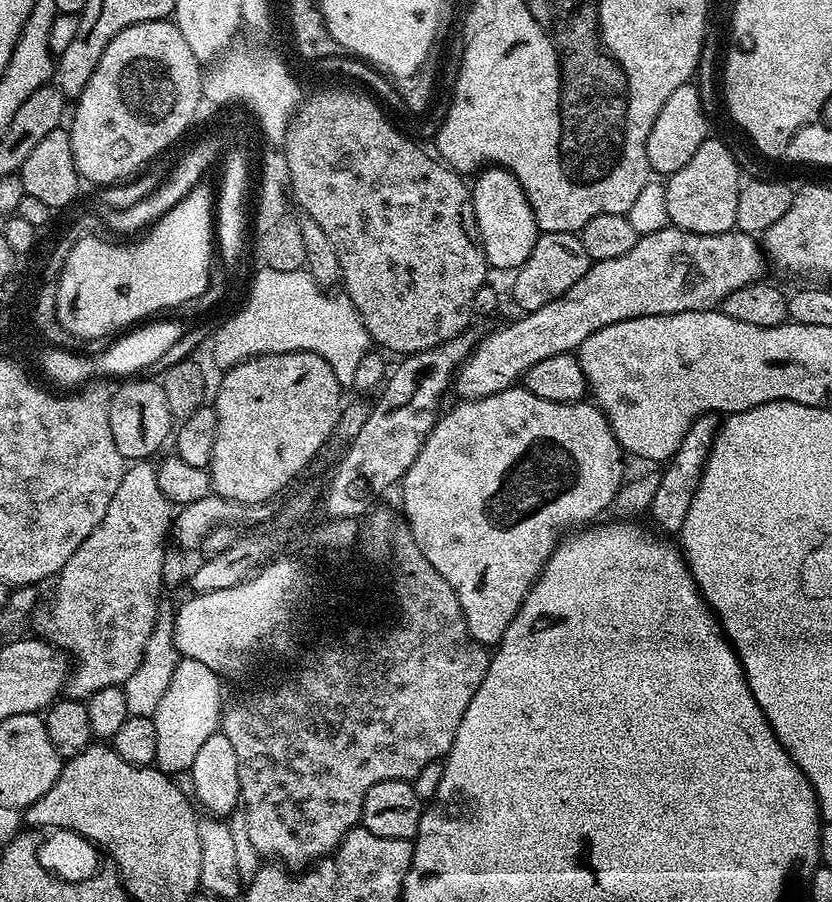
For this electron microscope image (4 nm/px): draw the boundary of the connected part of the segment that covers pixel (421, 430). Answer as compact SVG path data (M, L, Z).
M461 334L436 348L405 355L399 361L401 364L391 369L358 438L351 440L337 459L341 460L324 488L324 512L328 520L360 518L387 488L395 484L397 487L403 481L406 470L418 458L418 450L422 450L424 440L437 422L440 399L450 392L461 364L478 343L477 337L468 335Z

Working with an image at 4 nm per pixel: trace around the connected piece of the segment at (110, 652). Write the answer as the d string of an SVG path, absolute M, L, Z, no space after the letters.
M138 460L129 463L127 467L125 467L124 473L122 474L122 482L118 486L118 490L114 494L110 506L106 506L106 518L102 518L100 525L88 535L86 542L82 542L82 546L78 546L78 550L74 550L74 554L70 554L66 566L62 566L62 570L55 577L54 585L56 584L56 593L52 596L52 613L41 622L40 628L44 631L41 632L43 639L64 650L72 648L70 656L74 661L74 667L71 669L66 681L66 692L71 699L87 701L88 697L93 696L98 690L123 686L142 662L143 655L146 651L146 642L150 639L150 634L151 631L154 630L156 617L158 615L158 609L156 609L156 607L160 604L160 592L162 593L162 589L164 588L164 566L166 563L164 543L170 540L170 529L173 527L173 524L174 505L172 501L166 498L166 494L162 494L162 490L158 486L156 464L148 460Z

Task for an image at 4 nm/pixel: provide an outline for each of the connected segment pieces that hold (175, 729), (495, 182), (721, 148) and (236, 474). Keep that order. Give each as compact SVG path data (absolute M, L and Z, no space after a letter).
M204 666L204 672L180 672L176 667L170 684L176 684L176 704L172 704L172 768L163 772L178 776L191 769L199 747L212 733L219 731L224 701L220 692L221 677L208 666Z
M485 167L476 178L477 180L471 181L470 184L472 209L480 231L480 241L488 259L488 267L492 270L520 268L522 262L530 258L530 250L534 250L536 237L541 233L540 227L536 225L534 210L518 178L514 178L514 174L510 174L505 168Z
M715 138L704 140L690 157L690 162L686 162L686 166L682 166L682 170L673 176L667 177L664 189L669 221L677 228L698 234L733 231L741 187L742 171L736 161L736 152Z
M287 352L286 354L266 354L257 356L250 360L244 360L241 364L235 364L234 367L227 369L220 380L220 389L215 389L214 407L216 409L216 437L214 438L214 454L210 465L210 475L212 478L212 492L215 495L233 500L239 504L267 504L275 501L276 495L319 454L327 445L330 434L340 417L342 399L340 400L340 388L342 381L330 370L330 362L313 352Z

